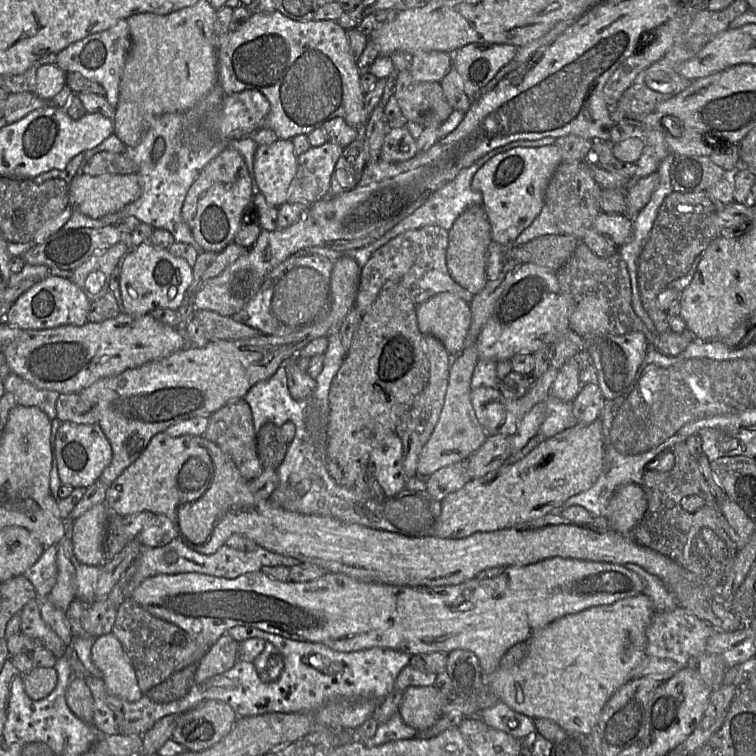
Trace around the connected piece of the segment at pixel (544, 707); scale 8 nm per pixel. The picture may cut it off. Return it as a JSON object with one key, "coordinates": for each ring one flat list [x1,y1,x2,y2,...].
{"coordinates":[[640,593,613,604,590,607,560,617,533,634,527,642,525,658,511,668,498,667,485,675,486,684,499,701,532,719,548,719,568,733,589,735,596,728,599,716,611,696,635,677,635,670,646,657,646,630,654,615,652,601]]}

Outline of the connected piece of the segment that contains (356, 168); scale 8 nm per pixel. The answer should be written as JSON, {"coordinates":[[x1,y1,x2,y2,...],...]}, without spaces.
{"coordinates":[[359,136,343,149,331,178,329,195,353,189,361,179,366,162,367,143]]}

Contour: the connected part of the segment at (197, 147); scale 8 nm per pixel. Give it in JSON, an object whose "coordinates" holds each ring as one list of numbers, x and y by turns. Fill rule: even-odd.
{"coordinates":[[193,107,185,112,166,113,154,119,138,144,133,147,126,147,123,151,137,165,136,174,141,186,140,197,117,212,96,219,83,214,79,210,73,210,71,218,61,229,98,228,114,225,126,216,134,216,140,222,169,231,175,241,190,244,200,252,192,231,181,214,188,190,201,170,228,146,236,149,242,155,250,179,255,178,253,164,258,147,251,136,231,140,216,139,209,133,207,121,204,122,207,115,206,110,199,115,199,108],[171,160,176,161,174,170,168,168]]}

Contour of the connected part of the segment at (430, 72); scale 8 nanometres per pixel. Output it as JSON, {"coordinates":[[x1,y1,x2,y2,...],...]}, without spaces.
{"coordinates":[[416,52,412,55,410,72,422,82,441,82,452,66,452,55,446,52]]}

